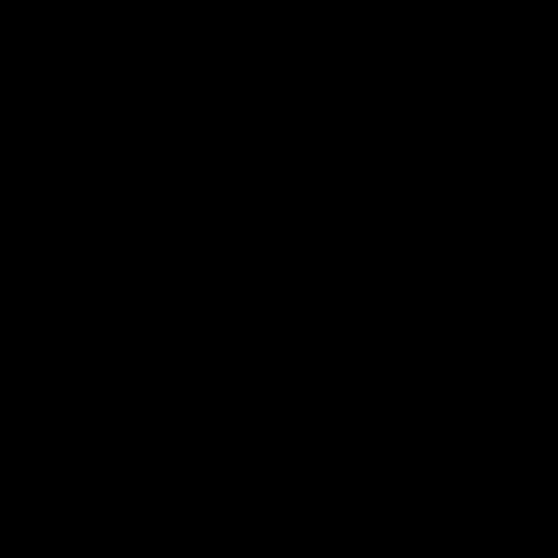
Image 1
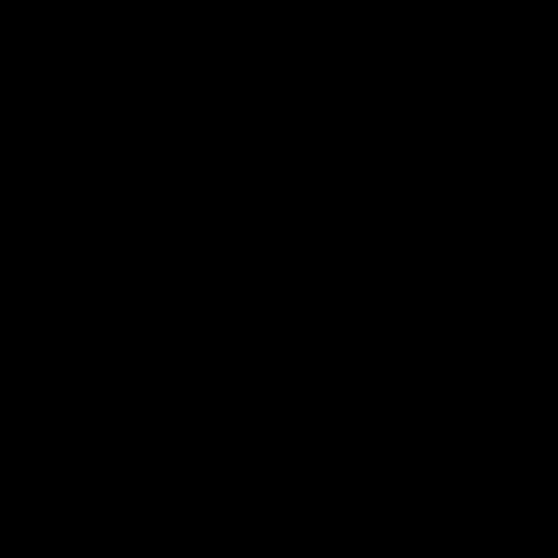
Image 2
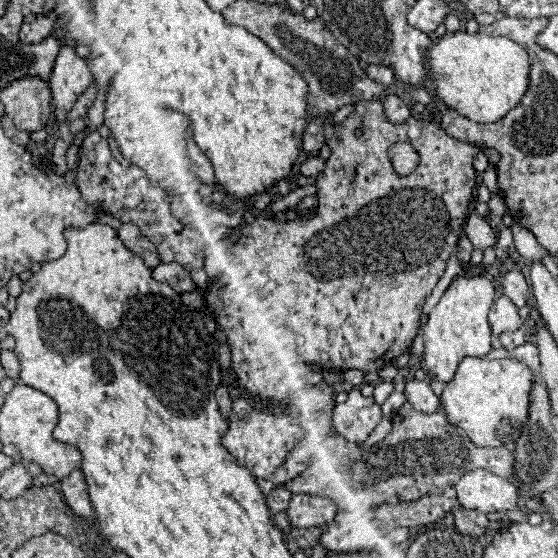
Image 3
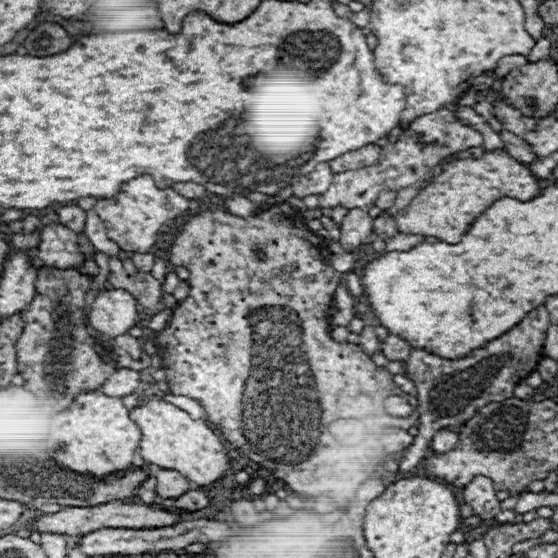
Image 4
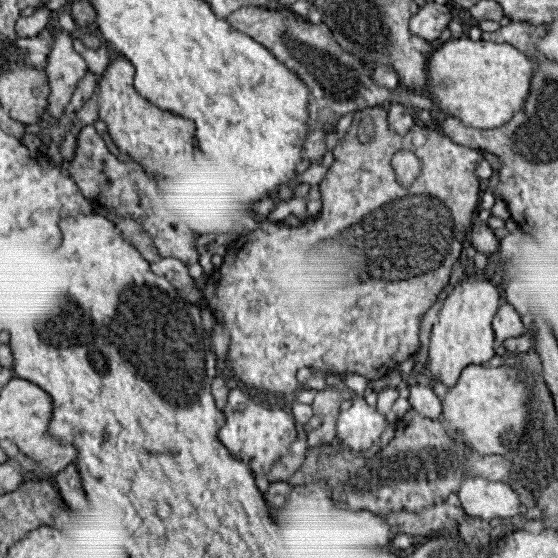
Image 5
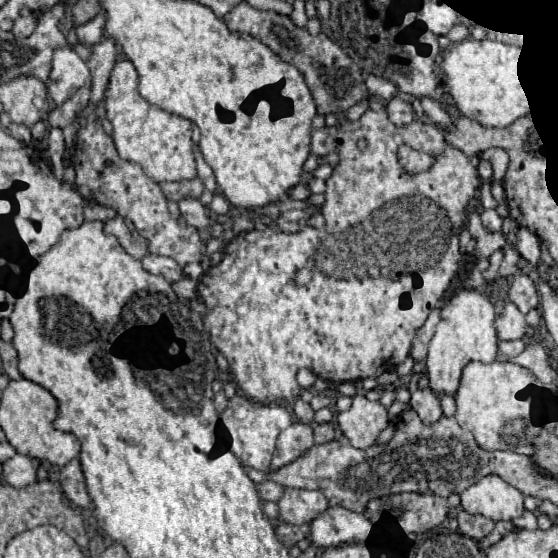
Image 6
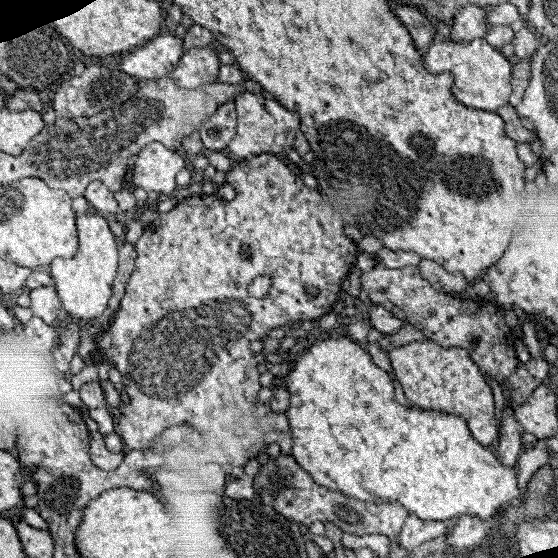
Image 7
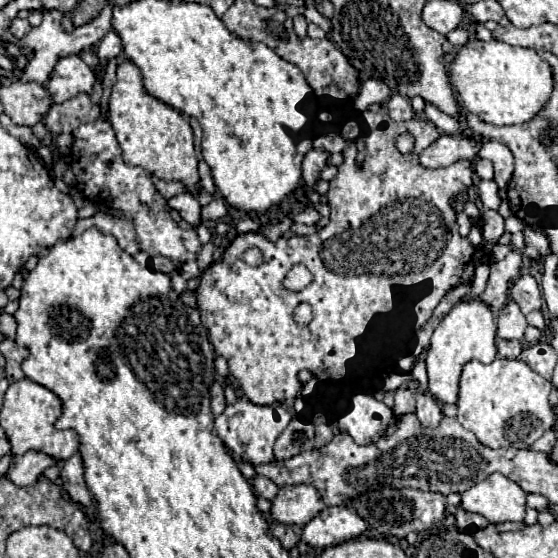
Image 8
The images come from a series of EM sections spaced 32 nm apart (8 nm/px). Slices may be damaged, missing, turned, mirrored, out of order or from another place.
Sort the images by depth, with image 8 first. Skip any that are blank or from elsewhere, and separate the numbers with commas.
8, 7, 6, 3, 5, 4

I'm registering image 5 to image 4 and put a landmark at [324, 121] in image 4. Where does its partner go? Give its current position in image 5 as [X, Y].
[115, 282]

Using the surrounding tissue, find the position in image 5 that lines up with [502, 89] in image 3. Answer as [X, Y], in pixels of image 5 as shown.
[506, 96]

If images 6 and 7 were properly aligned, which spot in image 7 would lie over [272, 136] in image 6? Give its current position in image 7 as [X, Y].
[327, 414]

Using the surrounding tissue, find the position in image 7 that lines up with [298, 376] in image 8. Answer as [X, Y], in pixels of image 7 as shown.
[233, 192]

